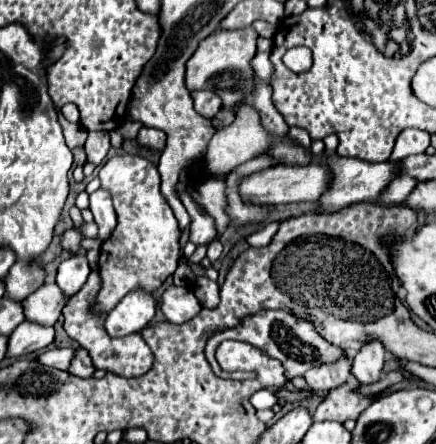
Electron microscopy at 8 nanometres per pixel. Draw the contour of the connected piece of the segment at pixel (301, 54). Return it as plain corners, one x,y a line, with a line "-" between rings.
293,47
287,50
283,62
295,73
305,72
312,66
312,52
307,47

